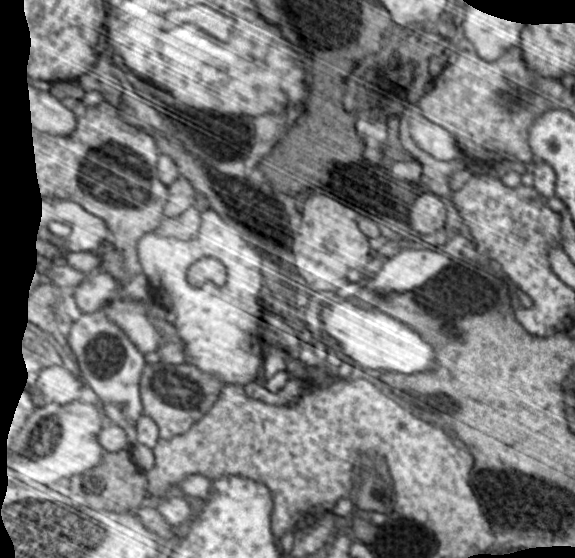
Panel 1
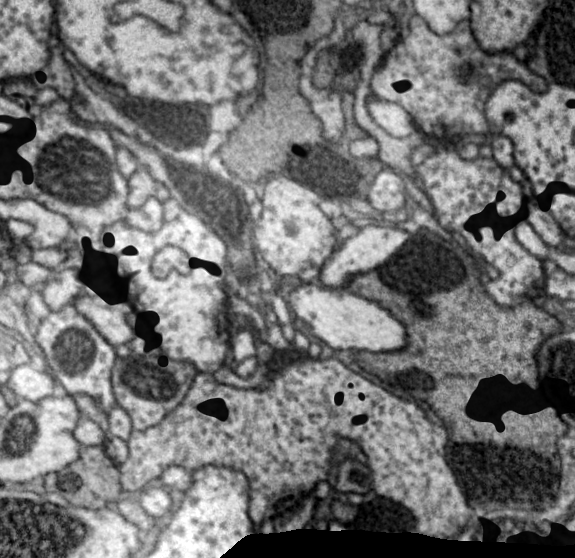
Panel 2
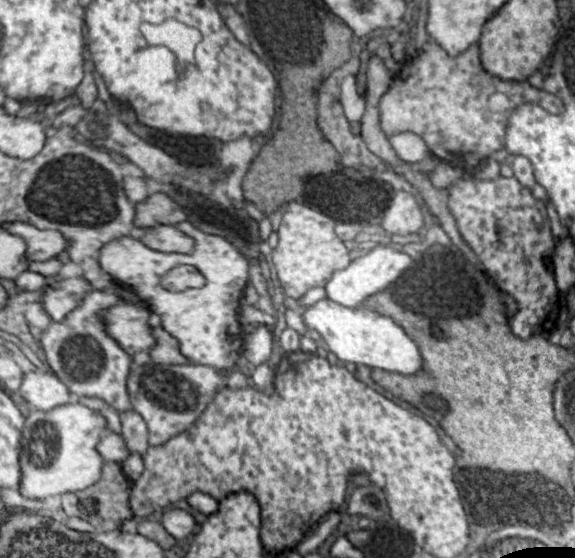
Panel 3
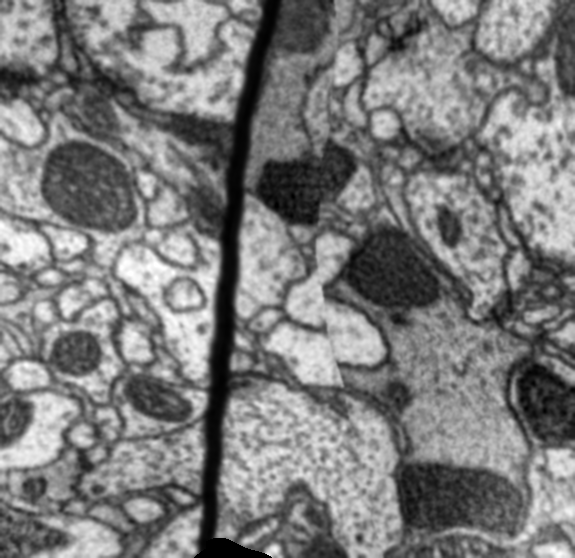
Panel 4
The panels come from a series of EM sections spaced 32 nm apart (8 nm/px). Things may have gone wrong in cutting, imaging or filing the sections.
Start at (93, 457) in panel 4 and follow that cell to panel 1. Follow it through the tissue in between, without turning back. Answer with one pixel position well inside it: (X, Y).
(145, 459)

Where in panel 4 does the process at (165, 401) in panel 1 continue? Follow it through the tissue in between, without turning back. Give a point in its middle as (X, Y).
(154, 407)

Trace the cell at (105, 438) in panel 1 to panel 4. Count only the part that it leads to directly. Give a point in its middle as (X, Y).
(84, 436)

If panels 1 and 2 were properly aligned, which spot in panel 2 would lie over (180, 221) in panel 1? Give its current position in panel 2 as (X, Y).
(140, 212)

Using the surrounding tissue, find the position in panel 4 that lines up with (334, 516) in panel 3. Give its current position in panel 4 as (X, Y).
(270, 520)

